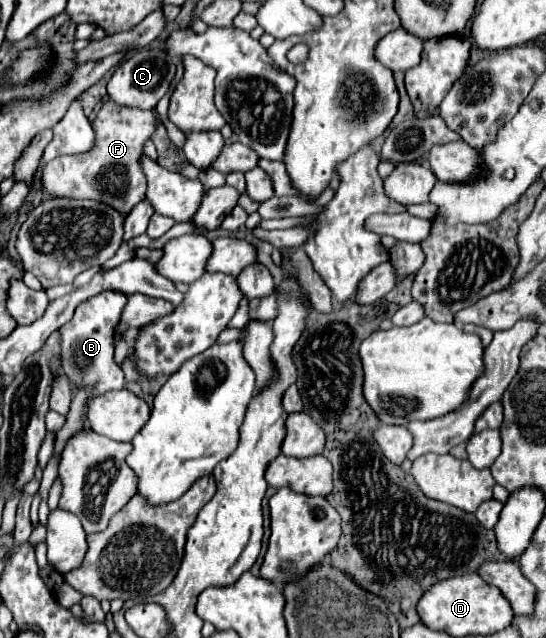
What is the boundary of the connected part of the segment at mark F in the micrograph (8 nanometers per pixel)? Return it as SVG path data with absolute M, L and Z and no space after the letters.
M107 101L95 121L91 123L95 131L95 147L89 153L73 157L57 157L43 169L43 187L51 197L67 199L97 199L123 213L129 213L133 205L145 199L147 181L139 167L139 155L143 143L155 131L155 111L139 111L131 107L121 107L113 101Z

